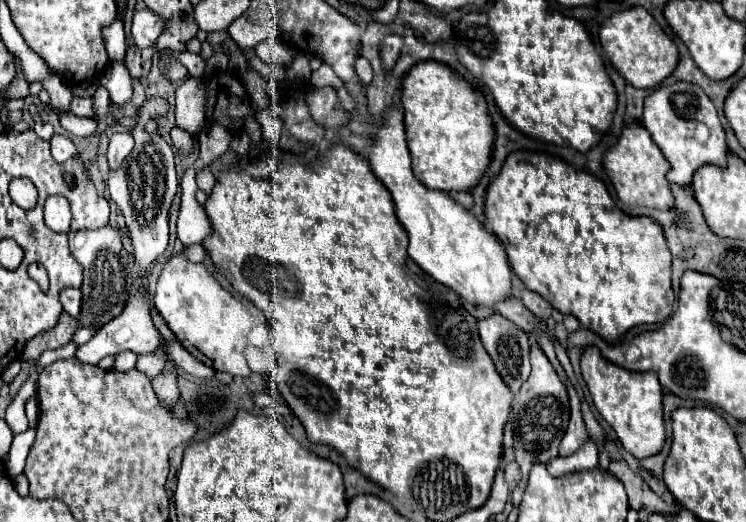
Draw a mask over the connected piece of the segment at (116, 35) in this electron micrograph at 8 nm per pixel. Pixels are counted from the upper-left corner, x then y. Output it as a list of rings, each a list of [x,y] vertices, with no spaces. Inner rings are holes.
[[[115,20],[103,32],[105,32],[105,48],[107,48],[107,54],[109,54],[109,60],[111,62],[123,62],[125,60],[125,30],[123,30],[123,22]]]

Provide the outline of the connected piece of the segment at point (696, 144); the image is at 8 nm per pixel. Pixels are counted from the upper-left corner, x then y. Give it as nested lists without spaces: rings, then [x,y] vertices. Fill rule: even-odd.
[[[675,82],[657,88],[651,96],[645,98],[641,122],[649,130],[653,142],[663,152],[665,160],[671,164],[671,170],[667,172],[667,180],[671,184],[691,184],[693,172],[703,164],[725,166],[727,142],[723,126],[717,118],[713,102],[703,94],[703,90],[697,84]],[[689,114],[693,114],[693,118]]]

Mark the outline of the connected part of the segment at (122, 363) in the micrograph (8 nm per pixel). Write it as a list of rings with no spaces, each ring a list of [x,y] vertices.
[[[121,352],[115,356],[115,364],[113,364],[113,370],[117,372],[129,372],[133,370],[137,364],[137,354],[133,352]]]

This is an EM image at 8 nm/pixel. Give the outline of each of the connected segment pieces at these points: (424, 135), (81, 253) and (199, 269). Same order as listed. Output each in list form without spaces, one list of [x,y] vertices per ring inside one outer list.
[[[425,60],[425,64],[417,64],[417,68],[411,68],[405,74],[405,80],[401,82],[401,104],[415,176],[433,190],[471,190],[489,166],[493,146],[493,122],[487,116],[485,98],[475,92],[467,80],[457,76],[449,66]]]
[[[111,226],[99,228],[99,230],[79,230],[69,232],[69,246],[75,260],[83,266],[83,302],[81,302],[81,314],[79,324],[85,328],[101,328],[105,322],[117,318],[129,298],[131,286],[133,286],[133,262],[129,252],[121,244],[121,236]]]
[[[183,254],[173,256],[157,280],[153,304],[175,338],[203,364],[239,378],[251,374],[243,350],[247,346],[247,332],[253,328],[253,318],[237,298],[219,286],[203,264],[191,264]]]

